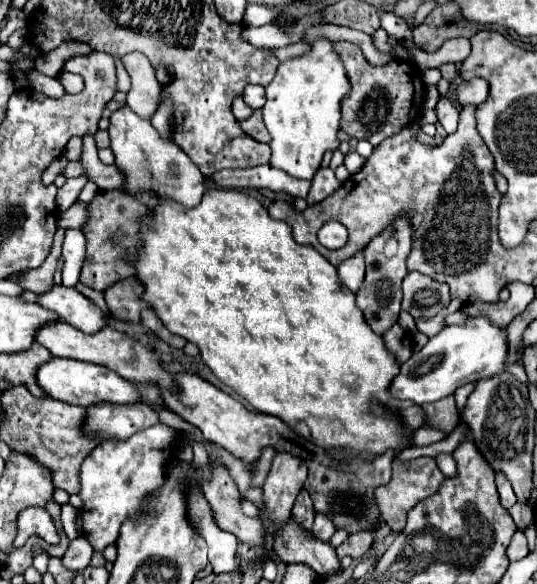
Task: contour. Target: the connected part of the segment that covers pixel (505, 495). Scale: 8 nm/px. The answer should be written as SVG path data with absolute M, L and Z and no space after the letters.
M496 474L496 488L500 494L500 502L504 508L512 508L516 504L516 494L510 486L510 482L504 478L504 474Z

